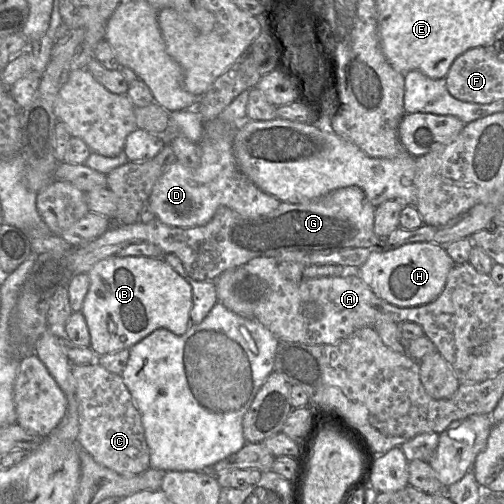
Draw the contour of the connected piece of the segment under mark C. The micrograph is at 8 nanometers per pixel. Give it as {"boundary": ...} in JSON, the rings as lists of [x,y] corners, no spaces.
{"boundary":[[[99,358],[95,362],[72,365],[79,412],[77,443],[100,465],[123,476],[137,475],[150,468],[140,413],[121,375],[106,370],[99,364]]]}

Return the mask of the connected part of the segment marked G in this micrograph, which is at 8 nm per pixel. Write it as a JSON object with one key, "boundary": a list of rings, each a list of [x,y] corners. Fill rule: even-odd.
{"boundary":[[[349,186],[309,201],[280,202],[273,212],[255,218],[221,206],[203,226],[173,227],[156,218],[149,223],[137,221],[128,226],[110,228],[91,242],[74,247],[76,249],[72,248],[69,269],[74,276],[88,274],[97,262],[138,243],[152,243],[164,254],[176,255],[187,274],[197,281],[214,281],[222,272],[241,267],[254,258],[273,258],[278,264],[293,261],[303,266],[334,264],[360,268],[374,252],[386,252],[416,242],[447,246],[459,239],[469,238],[482,229],[490,228],[497,214],[494,205],[478,203],[443,226],[423,224],[415,230],[399,227],[390,235],[379,237],[374,231],[375,210],[376,207],[367,199],[362,189]]]}

